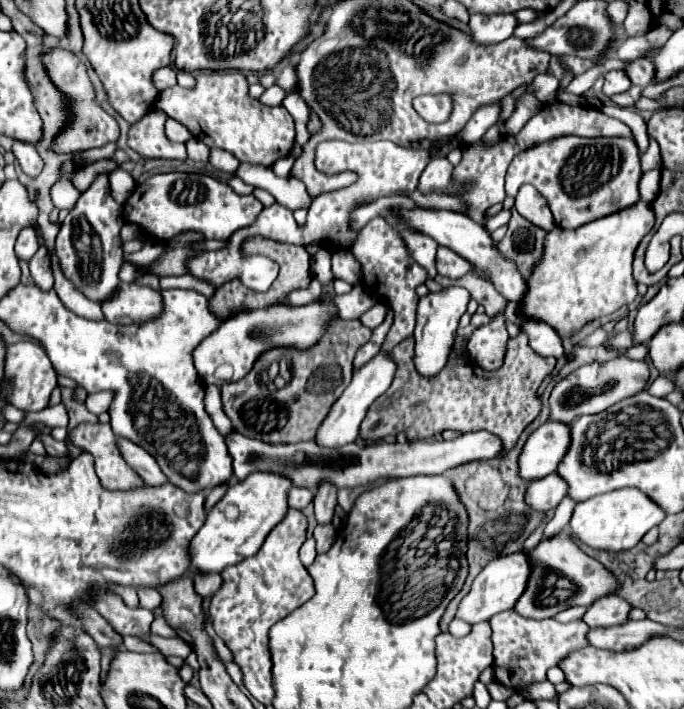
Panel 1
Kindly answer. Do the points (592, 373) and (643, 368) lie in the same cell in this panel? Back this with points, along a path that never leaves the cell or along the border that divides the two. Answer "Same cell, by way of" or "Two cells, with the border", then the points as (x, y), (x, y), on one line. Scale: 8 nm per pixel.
Same cell, by way of (596, 383)

